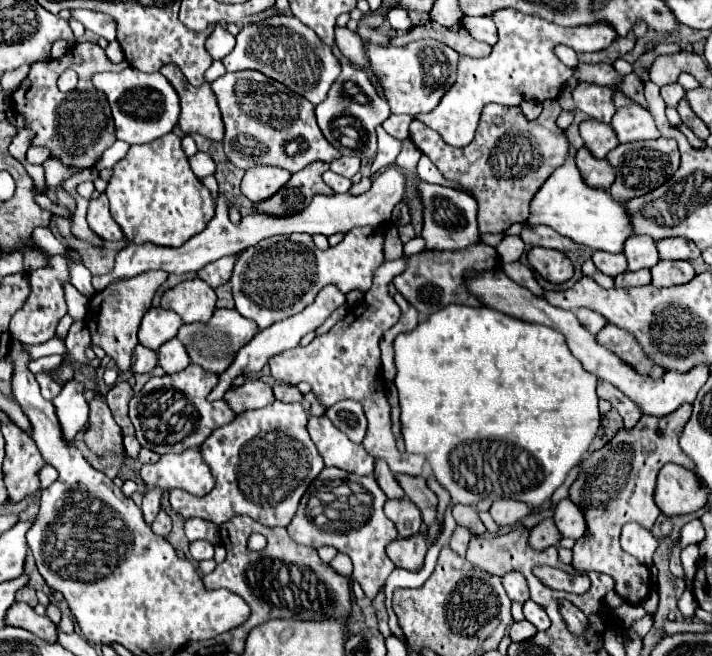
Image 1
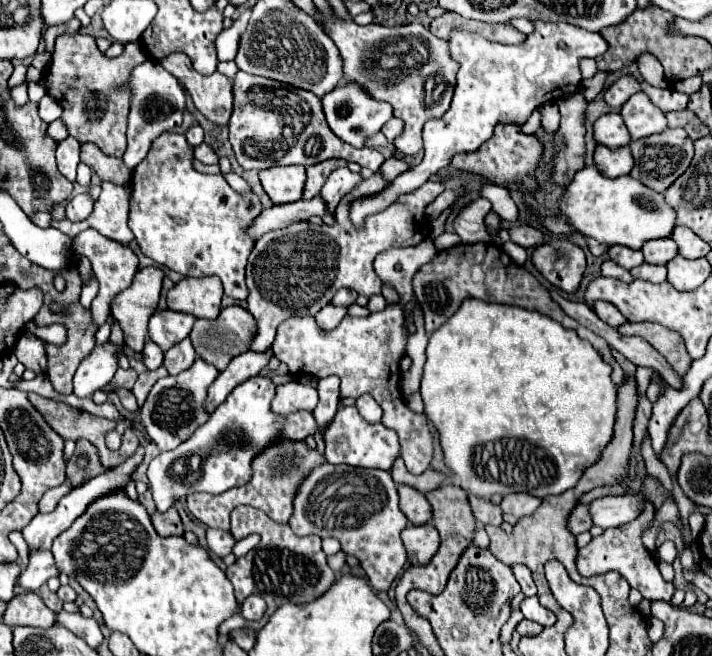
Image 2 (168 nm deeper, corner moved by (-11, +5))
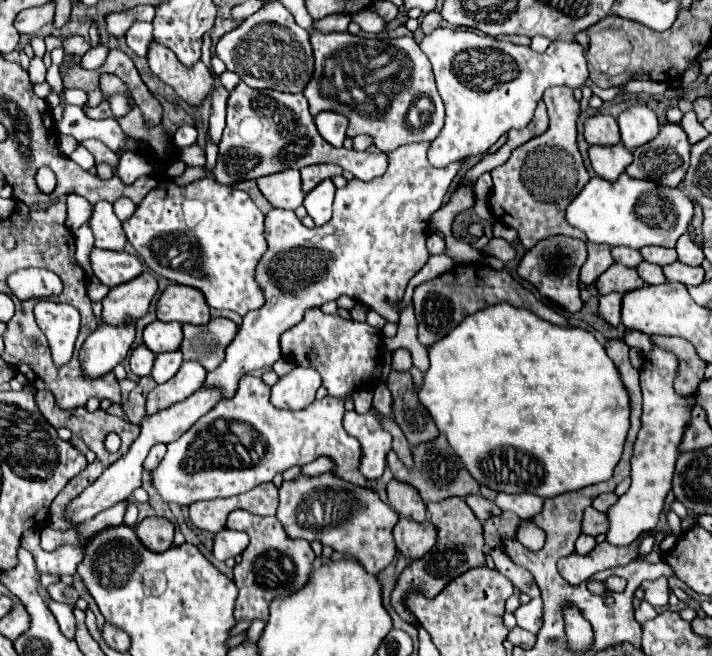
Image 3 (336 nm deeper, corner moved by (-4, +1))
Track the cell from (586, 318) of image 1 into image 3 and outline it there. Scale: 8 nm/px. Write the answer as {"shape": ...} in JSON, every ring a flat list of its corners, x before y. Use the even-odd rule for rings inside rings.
{"shape":[[606,294,600,296,600,316,610,324,610,326,620,326,620,304,622,304,622,294]]}

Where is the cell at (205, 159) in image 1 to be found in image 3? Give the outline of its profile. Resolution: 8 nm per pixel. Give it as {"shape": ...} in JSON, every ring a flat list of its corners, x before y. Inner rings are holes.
{"shape":[[192,144,192,146,184,148,184,150,180,150,178,158,182,162,186,162,188,166,204,166,206,164,206,154,198,144]]}

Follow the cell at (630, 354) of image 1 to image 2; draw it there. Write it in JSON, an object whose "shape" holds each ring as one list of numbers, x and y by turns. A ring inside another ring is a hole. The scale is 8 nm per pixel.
{"shape":[[639,322,639,324,623,324,617,328,619,334,623,336,643,336,645,340,649,340,649,344,659,350,667,362,675,368,675,372,679,376,687,374,687,370,691,368,691,356,687,354,685,342,679,334,675,334,675,330,667,330,665,326,659,326,655,322]]}

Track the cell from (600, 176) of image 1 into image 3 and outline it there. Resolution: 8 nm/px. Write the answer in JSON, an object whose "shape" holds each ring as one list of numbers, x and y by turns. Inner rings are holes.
{"shape":[[622,144,616,146,590,146,590,164,594,172,604,180,618,180,618,176,632,162,632,152]]}

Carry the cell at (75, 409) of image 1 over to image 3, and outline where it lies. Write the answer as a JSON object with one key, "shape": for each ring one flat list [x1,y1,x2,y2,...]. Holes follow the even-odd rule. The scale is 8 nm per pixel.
{"shape":[[100,324,96,332,92,332,82,350,80,350,80,364,84,378,102,378,108,372,118,366,130,346,134,342,134,324,120,324,120,326,108,326]]}

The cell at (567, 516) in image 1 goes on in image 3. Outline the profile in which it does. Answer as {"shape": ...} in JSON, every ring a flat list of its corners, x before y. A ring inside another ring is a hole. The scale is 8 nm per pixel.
{"shape":[[654,346,650,358,644,358,644,364,640,368,640,384,642,384,642,428,638,432,638,438,634,442,632,452,632,484,624,496,618,498,614,506,606,512,608,518,608,542,626,546,632,544,640,532,650,532,662,512,664,498,672,488,672,472,674,462,678,458,678,444,684,432,684,426,688,424,690,406,694,406,692,396,684,398,674,392,674,376,676,376,676,356,670,352,664,352,662,348]]}

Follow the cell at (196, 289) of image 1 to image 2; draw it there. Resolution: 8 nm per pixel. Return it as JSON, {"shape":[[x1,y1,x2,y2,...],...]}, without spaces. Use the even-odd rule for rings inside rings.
{"shape":[[183,278,167,292,167,308,213,320,221,310,223,286,219,278]]}

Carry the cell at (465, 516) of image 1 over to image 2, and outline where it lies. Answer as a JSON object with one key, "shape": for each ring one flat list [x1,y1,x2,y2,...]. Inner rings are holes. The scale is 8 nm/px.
{"shape":[[469,496,469,502,471,502,471,510,473,510,473,516,475,516,477,522,501,526,501,522,503,522,503,512,501,512,499,506,495,506,495,504,491,504,489,500,479,498,479,496]]}

